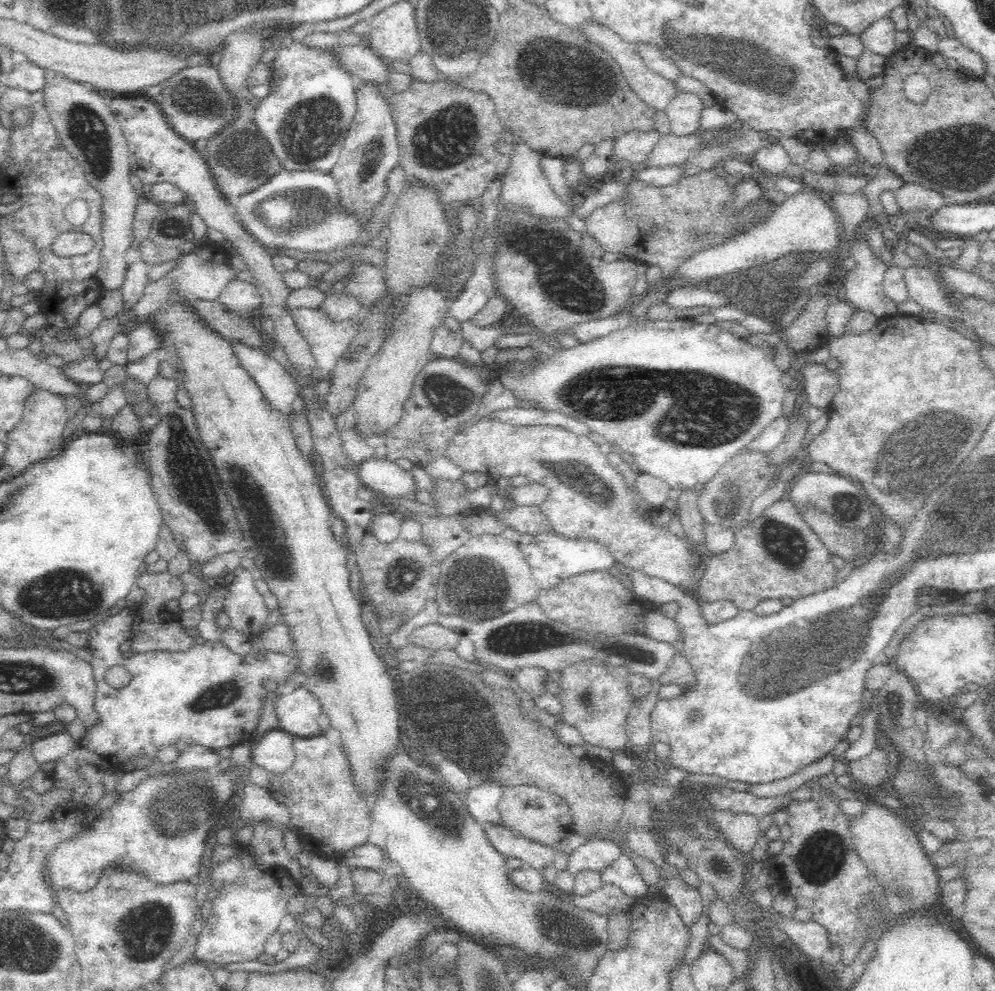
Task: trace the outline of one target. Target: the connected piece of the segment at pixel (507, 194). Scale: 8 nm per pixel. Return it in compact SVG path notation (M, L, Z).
M512 138L512 142L518 142L518 146L514 146L512 150L512 162L510 162L510 168L508 172L500 178L504 184L502 184L502 200L506 200L504 206L524 206L528 208L532 214L538 214L538 216L550 216L550 218L558 218L558 220L564 220L568 222L574 230L578 228L578 216L576 216L576 204L568 202L568 200L562 200L558 198L554 192L552 192L552 186L548 182L548 178L544 176L544 170L540 166L542 162L542 154L528 148L520 138Z

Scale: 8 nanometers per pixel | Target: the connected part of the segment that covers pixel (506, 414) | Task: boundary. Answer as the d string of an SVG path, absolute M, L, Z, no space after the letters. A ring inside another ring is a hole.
M506 408L506 410L492 410L486 414L490 422L504 422L512 426L556 426L564 428L578 436L588 436L590 428L574 418L568 418L560 412L542 412L534 408Z

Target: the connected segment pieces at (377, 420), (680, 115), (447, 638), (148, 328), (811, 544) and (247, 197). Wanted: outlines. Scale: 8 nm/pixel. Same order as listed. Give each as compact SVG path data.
M412 288L408 298L410 304L398 318L392 336L370 360L370 366L366 368L364 378L358 384L358 392L352 398L352 404L348 406L348 410L352 408L354 412L354 428L350 428L350 432L354 432L366 442L372 436L386 436L392 428L396 428L404 414L404 404L412 394L416 376L428 362L432 362L430 344L434 338L434 330L446 328L444 320L450 316L450 300L436 288Z
M678 90L672 104L668 104L668 108L664 110L666 120L670 122L670 134L672 136L690 136L690 134L700 132L702 110L704 110L704 104L700 102L698 94Z
M440 622L436 624L428 624L428 626L420 626L414 632L408 634L406 642L414 644L422 650L456 650L456 646L460 644L462 634L452 632L450 628L444 628Z
M144 322L142 326L136 326L134 330L126 330L126 334L130 340L130 348L128 348L128 358L126 358L124 370L128 366L142 364L144 358L148 358L148 354L152 354L154 350L160 350L164 346L162 338L154 332L150 322Z
M780 500L776 504L772 504L772 508L768 508L764 512L762 518L758 518L756 522L744 526L742 530L738 528L736 534L736 542L734 546L718 556L710 556L708 560L704 560L704 576L698 582L698 588L694 590L694 594L698 596L698 602L720 602L720 600L730 600L740 612L752 612L760 602L764 600L782 600L784 596L788 598L802 598L820 590L828 590L834 586L836 580L836 572L832 562L830 562L830 554L824 544L820 542L820 538L816 536L816 532L812 532L812 528L806 524L806 520L800 516L800 508L790 502L790 500Z
M282 170L262 188L256 188L238 198L236 212L242 216L244 228L272 252L302 250L302 252L332 252L344 248L358 238L358 226L338 210L336 184L328 172Z

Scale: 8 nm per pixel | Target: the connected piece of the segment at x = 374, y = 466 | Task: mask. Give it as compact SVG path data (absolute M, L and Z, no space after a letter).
M368 460L358 468L362 486L370 488L376 496L384 498L402 498L416 502L416 486L412 470L404 470L388 460Z

